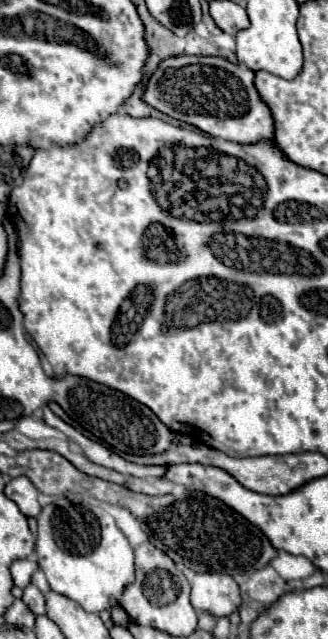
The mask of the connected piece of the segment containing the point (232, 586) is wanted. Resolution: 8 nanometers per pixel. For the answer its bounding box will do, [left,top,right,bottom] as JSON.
[191,573,241,619]

